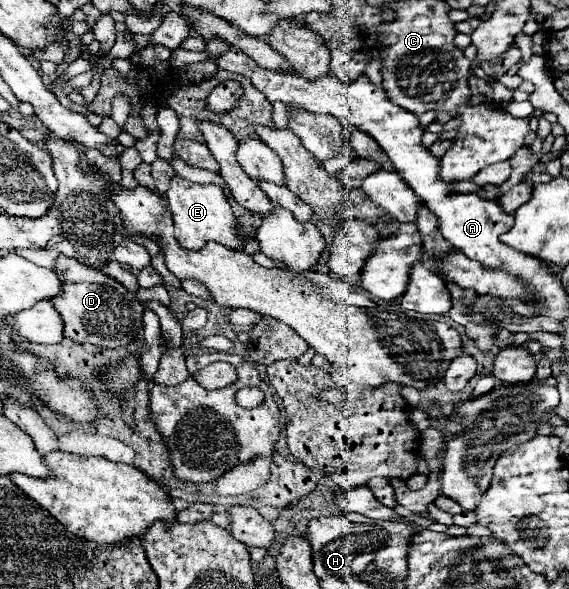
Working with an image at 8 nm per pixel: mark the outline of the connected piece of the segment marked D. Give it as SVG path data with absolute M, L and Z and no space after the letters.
M59 254L55 260L55 272L61 280L61 294L51 298L51 304L65 322L65 336L77 344L93 344L99 348L117 348L131 342L141 326L143 306L139 300L115 278L91 268L77 258Z

